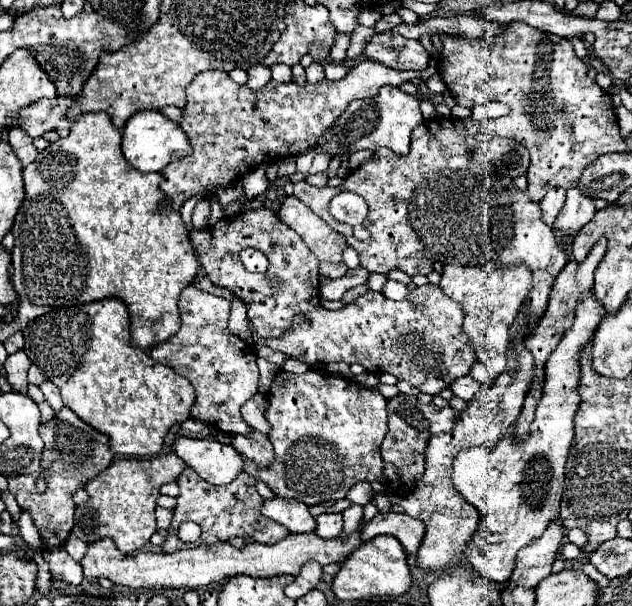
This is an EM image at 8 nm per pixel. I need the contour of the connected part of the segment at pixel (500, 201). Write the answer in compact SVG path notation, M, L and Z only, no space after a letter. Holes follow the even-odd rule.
M438 117L414 129L408 155L396 155L382 147L364 165L350 171L340 187L314 187L298 181L294 183L294 195L344 235L348 245L360 255L360 265L372 273L386 275L392 269L400 269L410 277L418 273L428 275L432 271L432 259L446 257L454 259L454 263L492 263L494 267L524 263L532 271L534 281L524 305L534 309L534 317L514 339L520 365L526 365L526 361L534 359L524 349L522 339L546 311L548 293L568 263L568 255L558 249L554 231L542 221L538 203L518 191L510 177L500 175L496 167L480 167L478 153L482 153L478 125L472 119ZM340 191L352 191L368 203L364 227L370 231L370 239L356 239L350 225L336 221L328 213L330 199Z

